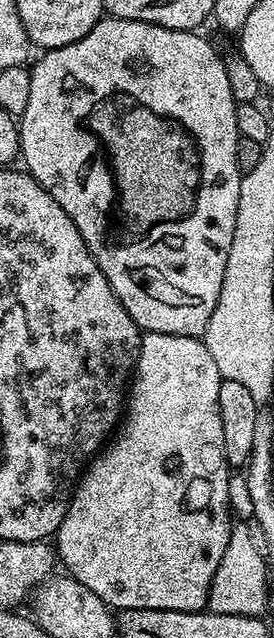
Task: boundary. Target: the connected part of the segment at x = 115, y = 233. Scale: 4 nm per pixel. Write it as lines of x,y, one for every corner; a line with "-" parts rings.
109,16
99,18
97,24
88,32
88,36
84,36
64,48
47,50
41,55
43,58
38,63
33,63
30,72
32,89
28,96
28,108
24,108
24,112
20,115
18,128
20,144
22,145
20,158
21,161
26,161
24,163
26,173
31,174
53,196
56,204
60,204
60,208
64,208
64,212
68,212
68,216
72,216
72,224
76,224
80,236
84,236
84,244
88,244
88,252
92,252
100,272
104,272
104,276
110,282
112,292
116,292
120,304
124,304
128,316
132,316
132,320
138,325
139,331
152,334
175,334
176,336
188,336
197,339
201,339
205,335
208,320
212,320
212,312
220,300
220,288
224,284
224,268
228,268
228,252
232,248
232,232
236,232
236,208
240,204
240,180
243,176
242,171
238,169
238,161
236,160
236,148
240,137
237,130
236,114
226,114
228,72
223,67
222,54
218,52
214,54
213,48
208,46
207,40
201,38
200,35
201,33
193,30
173,30
172,28
164,28
140,20
124,20
123,18
111,18

